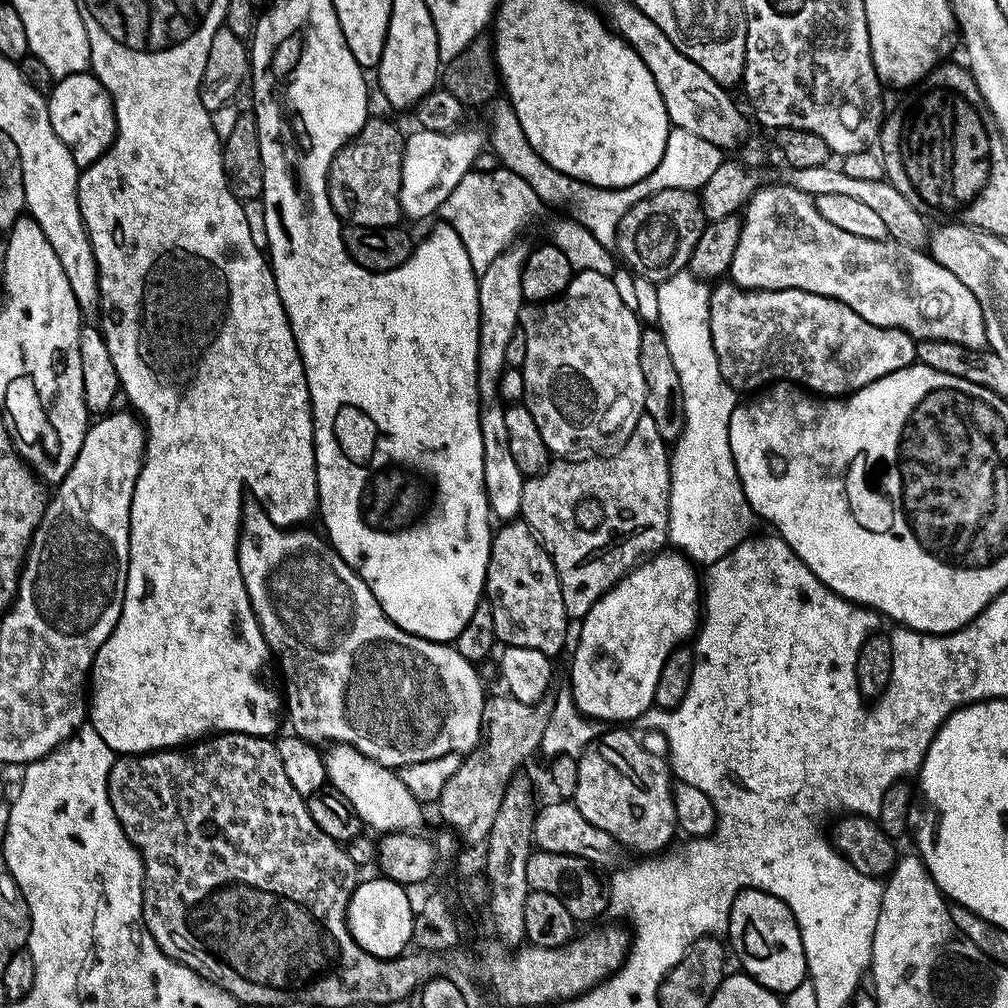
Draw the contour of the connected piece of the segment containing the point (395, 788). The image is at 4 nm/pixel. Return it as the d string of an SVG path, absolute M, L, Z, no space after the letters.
M332 744L329 749L323 753L327 783L353 807L364 826L372 827L376 834L410 832L421 827L421 801L412 797L393 769L366 758L349 744Z

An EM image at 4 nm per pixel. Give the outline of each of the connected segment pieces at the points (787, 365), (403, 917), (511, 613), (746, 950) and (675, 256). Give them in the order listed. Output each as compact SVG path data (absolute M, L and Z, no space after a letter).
M731 282L717 283L708 297L712 345L731 388L760 390L773 382L791 382L825 398L843 398L862 386L917 363L917 341L901 328L879 328L854 314L850 306L806 290L750 292Z
M361 879L357 883L348 903L348 929L362 950L383 960L394 960L397 956L405 955L406 949L412 944L414 900L412 904L405 885L393 880L375 879Z
M522 518L501 523L495 529L486 600L494 610L494 630L501 645L542 650L542 654L559 657L568 640L570 621L562 602L558 574L539 536Z
M746 888L734 898L728 915L726 940L730 948L732 943L744 967L741 969L774 993L788 993L808 976L806 954L803 952L803 942L794 914L769 892Z
M664 189L660 193L644 198L622 218L622 222L616 231L615 251L620 252L619 259L629 264L635 275L646 278L653 282L669 280L674 274L685 271L688 266L688 260L692 257L692 251L698 246L698 238L702 238L706 217L701 197L695 191L686 189Z

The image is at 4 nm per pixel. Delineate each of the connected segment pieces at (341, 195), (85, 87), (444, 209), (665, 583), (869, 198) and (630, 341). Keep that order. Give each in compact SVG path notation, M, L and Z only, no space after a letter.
M365 119L362 130L348 141L328 167L328 200L341 221L367 228L391 228L402 220L400 179L405 133L388 120Z
M91 71L61 76L53 84L56 85L52 88L52 96L50 92L47 97L50 126L54 126L54 134L58 134L58 138L62 138L62 142L70 150L77 168L83 170L95 162L116 140L116 115L112 95L104 89L102 82L92 75Z
M496 166L493 172L480 172L473 170L467 172L450 190L450 198L440 207L439 215L443 223L449 224L462 238L462 246L466 246L466 254L470 254L470 262L475 272L482 273L498 254L502 254L507 248L517 243L520 231L536 216L536 211L542 208L542 202L518 178L518 174L511 172L509 168Z
M661 550L637 564L610 591L602 594L602 598L598 598L598 602L594 602L594 606L590 606L590 610L578 624L578 628L580 628L580 641L577 642L576 653L572 656L572 681L570 681L572 701L576 703L576 709L582 715L597 722L605 722L604 720L639 721L644 713L653 707L654 690L658 686L658 678L662 674L662 666L666 662L666 658L673 650L695 637L698 625L702 619L702 580L699 575L696 577L696 572L698 572L697 565L693 564L687 556L675 550Z
M828 164L822 166L810 166L809 168L788 168L786 174L787 183L793 188L802 190L807 196L813 198L822 194L847 194L849 198L855 198L857 202L862 202L865 206L875 210L882 217L882 222L886 222L886 230L889 237L898 241L902 246L923 249L930 240L930 227L926 221L925 213L920 212L898 190L893 184L889 184L887 179L878 182L865 182L858 178L850 178L839 167L832 168Z
M576 272L572 281L566 286L566 290L555 300L546 300L543 304L525 303L520 312L520 326L526 338L526 358L524 359L524 398L523 403L528 405L534 422L538 422L538 431L542 433L542 442L546 442L549 453L560 458L572 458L577 454L584 454L589 448L589 453L596 454L601 450L615 450L626 443L638 418L645 415L644 399L648 391L646 382L642 378L642 366L638 362L638 350L640 349L640 333L642 321L636 315L633 305L624 301L622 293L616 289L615 279L612 276L603 276L593 272Z

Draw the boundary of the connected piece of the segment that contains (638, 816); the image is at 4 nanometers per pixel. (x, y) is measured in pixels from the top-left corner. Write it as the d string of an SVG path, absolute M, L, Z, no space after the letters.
M607 732L593 740L578 757L578 782L574 797L576 809L582 818L586 818L586 822L598 826L598 830L606 830L606 834L610 834L625 849L650 852L646 854L659 853L669 847L667 844L671 842L672 835L678 832L669 761L663 755L655 756L650 749L643 748L628 732Z

